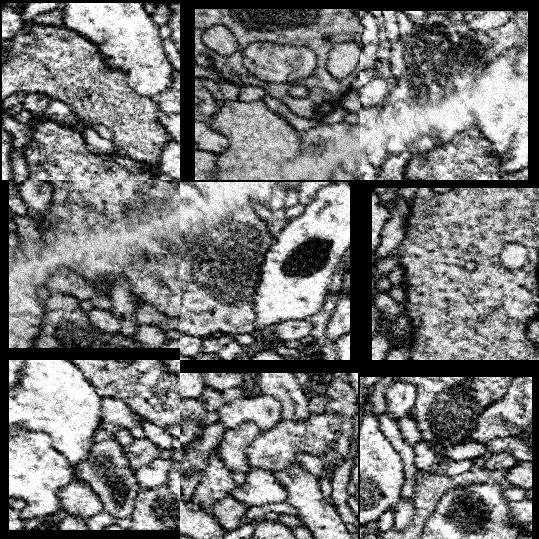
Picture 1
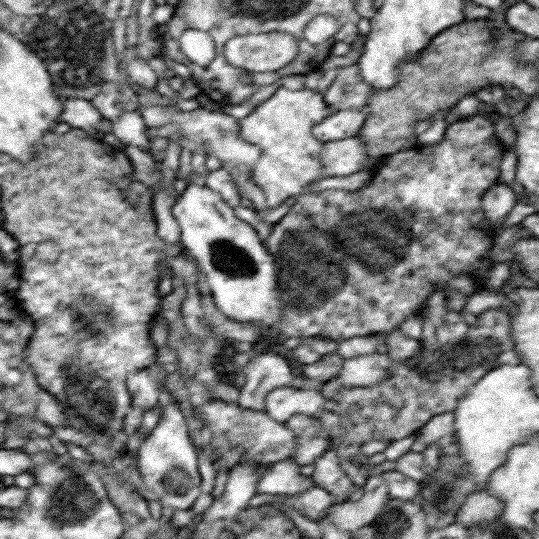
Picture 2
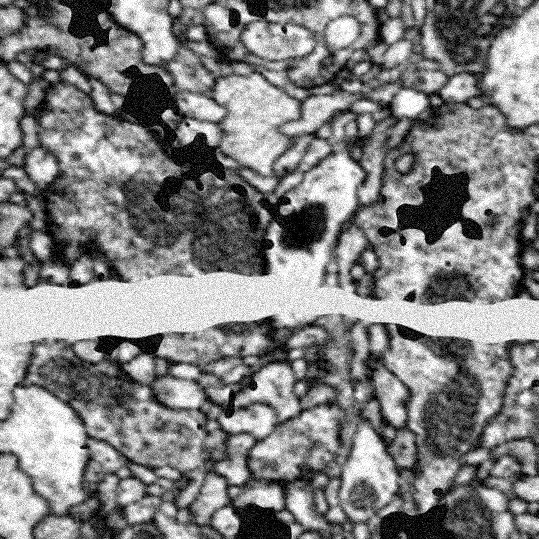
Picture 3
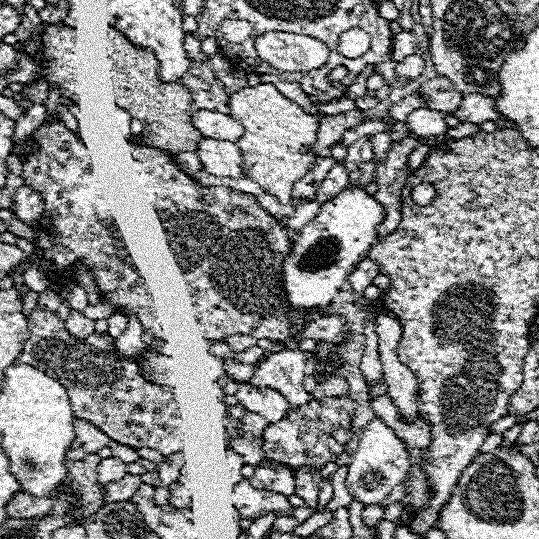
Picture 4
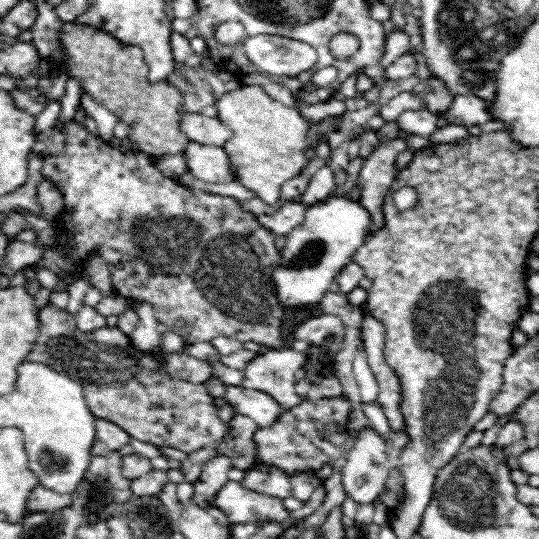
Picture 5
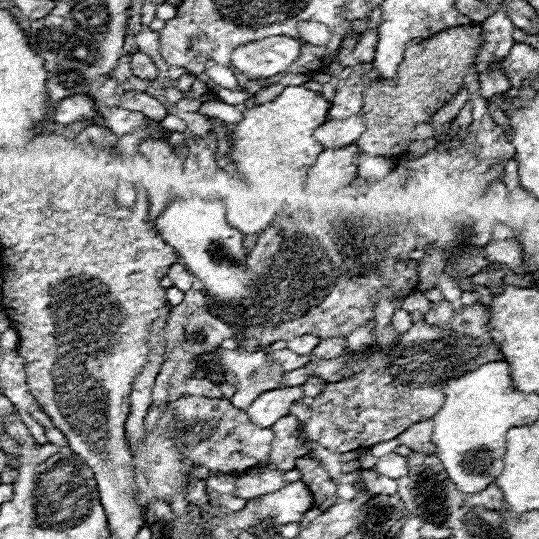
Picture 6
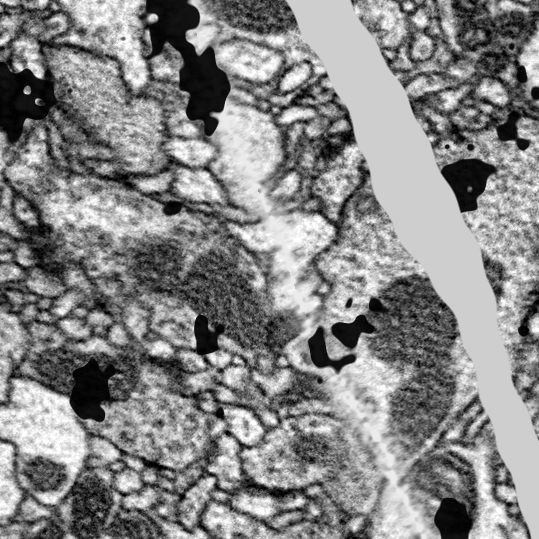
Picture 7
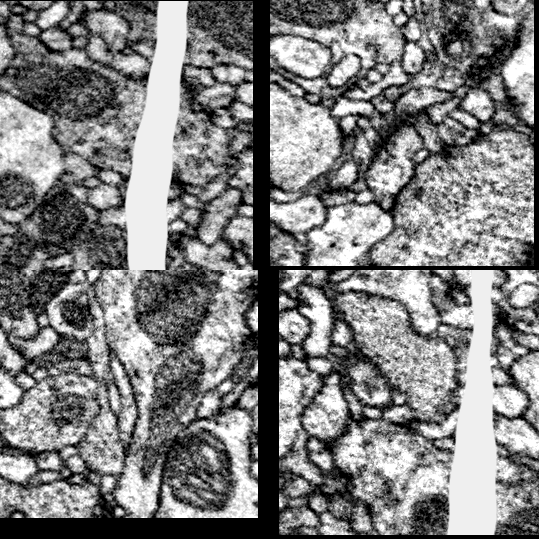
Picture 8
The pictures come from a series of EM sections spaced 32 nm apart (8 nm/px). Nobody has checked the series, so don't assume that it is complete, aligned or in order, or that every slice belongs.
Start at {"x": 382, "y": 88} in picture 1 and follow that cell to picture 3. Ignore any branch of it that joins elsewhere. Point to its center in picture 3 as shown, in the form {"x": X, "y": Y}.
{"x": 397, "y": 53}

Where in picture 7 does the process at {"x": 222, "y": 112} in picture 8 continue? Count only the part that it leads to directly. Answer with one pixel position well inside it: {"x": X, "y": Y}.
{"x": 206, "y": 403}

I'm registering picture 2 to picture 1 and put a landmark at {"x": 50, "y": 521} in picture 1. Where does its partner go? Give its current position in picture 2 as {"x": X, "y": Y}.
{"x": 507, "y": 534}

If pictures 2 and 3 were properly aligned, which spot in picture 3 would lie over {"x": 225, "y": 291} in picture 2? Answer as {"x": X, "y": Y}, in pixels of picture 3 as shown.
{"x": 312, "y": 269}

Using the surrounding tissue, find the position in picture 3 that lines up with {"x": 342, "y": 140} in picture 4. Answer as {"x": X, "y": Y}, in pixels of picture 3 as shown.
{"x": 328, "y": 117}

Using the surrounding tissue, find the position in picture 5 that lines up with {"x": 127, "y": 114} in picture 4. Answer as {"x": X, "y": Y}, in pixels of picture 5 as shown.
{"x": 111, "y": 117}

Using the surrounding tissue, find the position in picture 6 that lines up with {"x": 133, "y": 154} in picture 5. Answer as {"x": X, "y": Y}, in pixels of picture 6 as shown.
{"x": 413, "y": 155}

